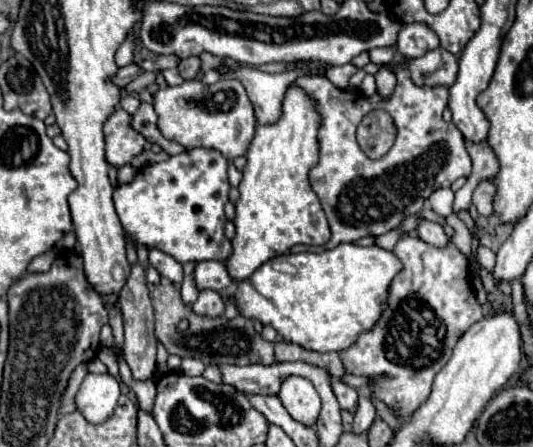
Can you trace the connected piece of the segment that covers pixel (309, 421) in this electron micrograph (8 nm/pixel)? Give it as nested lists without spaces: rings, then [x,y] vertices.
[[[288,376],[282,382],[278,398],[294,420],[306,426],[314,426],[320,414],[320,396],[308,378]]]

